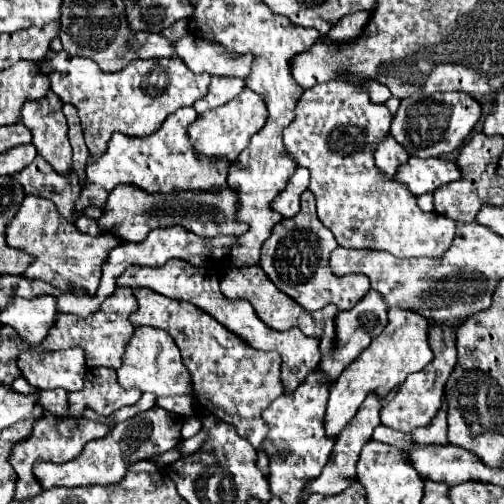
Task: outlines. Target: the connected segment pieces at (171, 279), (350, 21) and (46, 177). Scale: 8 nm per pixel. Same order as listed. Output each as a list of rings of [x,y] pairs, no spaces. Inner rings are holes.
[[[167,261],[167,265],[163,265],[159,269],[129,267],[117,279],[117,285],[119,287],[127,285],[127,287],[133,287],[133,289],[135,287],[147,287],[147,289],[155,289],[157,293],[161,293],[165,297],[189,301],[189,303],[197,305],[199,309],[205,309],[207,313],[211,313],[225,329],[239,335],[239,339],[243,339],[253,349],[277,351],[281,355],[281,381],[283,381],[285,393],[293,393],[297,389],[297,385],[307,379],[307,373],[311,373],[311,369],[315,369],[321,361],[319,339],[303,335],[297,327],[293,327],[289,331],[275,331],[275,329],[267,327],[257,317],[255,309],[245,299],[233,299],[231,301],[219,291],[219,277],[211,269],[195,269],[193,265],[187,265],[187,261]]]
[[[371,13],[347,15],[327,35],[323,35],[321,39],[329,39],[329,41],[349,41],[349,39],[355,39],[355,37],[359,37],[363,27],[367,25],[369,17],[371,17]]]
[[[35,157],[35,161],[13,175],[15,181],[19,181],[25,189],[25,195],[37,195],[37,197],[47,197],[57,205],[57,211],[67,219],[67,221],[75,221],[75,201],[79,199],[81,193],[81,185],[77,181],[77,177],[71,173],[71,177],[63,177],[61,173],[55,173],[55,169],[51,169],[51,165],[47,165],[47,161],[43,161],[43,157]]]

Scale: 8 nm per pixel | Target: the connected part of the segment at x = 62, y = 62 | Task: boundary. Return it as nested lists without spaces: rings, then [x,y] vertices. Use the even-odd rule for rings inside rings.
[[[65,51],[47,53],[45,61],[53,67],[53,73],[49,75],[51,91],[57,93],[63,103],[71,103],[79,111],[85,143],[93,157],[99,157],[103,153],[107,141],[111,139],[111,135],[115,131],[129,135],[129,137],[147,137],[147,135],[155,133],[167,115],[171,115],[173,111],[177,111],[181,107],[191,107],[197,99],[205,97],[209,81],[211,81],[209,75],[191,73],[191,69],[187,69],[187,65],[183,65],[183,61],[179,61],[179,57],[147,59],[147,61],[137,59],[137,61],[131,61],[125,69],[115,71],[115,73],[103,73],[99,69],[99,65],[95,65],[95,61],[91,61],[87,57],[73,57]]]

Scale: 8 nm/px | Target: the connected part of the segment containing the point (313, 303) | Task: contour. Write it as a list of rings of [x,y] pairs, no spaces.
[[[305,191],[301,195],[301,211],[291,219],[279,221],[279,225],[275,225],[275,229],[271,231],[271,237],[263,243],[259,265],[275,283],[275,287],[297,301],[303,309],[307,309],[307,313],[317,311],[329,303],[333,303],[339,311],[347,311],[355,307],[371,287],[367,277],[363,275],[335,277],[331,273],[329,255],[335,247],[337,241],[333,233],[317,219],[313,193]]]

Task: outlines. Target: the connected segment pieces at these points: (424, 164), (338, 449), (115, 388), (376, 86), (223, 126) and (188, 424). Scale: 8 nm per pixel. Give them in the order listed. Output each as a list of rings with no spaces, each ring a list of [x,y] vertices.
[[[411,157],[405,165],[399,167],[399,173],[395,175],[395,179],[403,185],[407,185],[407,189],[419,197],[423,193],[433,193],[437,187],[457,181],[461,179],[461,171],[455,165],[455,161],[447,161],[447,159],[419,159],[419,157]]]
[[[371,393],[371,395],[363,401],[363,405],[359,407],[357,415],[355,415],[355,417],[349,421],[349,425],[339,433],[339,437],[337,437],[337,441],[335,441],[335,449],[333,449],[333,453],[331,453],[331,461],[327,461],[327,465],[323,467],[323,473],[321,473],[315,481],[311,481],[311,487],[303,489],[303,495],[305,495],[305,497],[301,497],[301,503],[303,503],[309,495],[313,495],[313,493],[337,495],[337,493],[341,493],[343,489],[347,489],[347,487],[355,481],[355,465],[357,465],[357,461],[359,461],[361,447],[371,439],[373,429],[381,423],[381,421],[379,421],[379,409],[381,409],[381,399]]]
[[[87,369],[85,387],[81,391],[67,393],[69,417],[81,417],[85,409],[93,409],[107,417],[125,405],[135,405],[139,397],[139,389],[124,389],[117,383],[115,369]]]
[[[371,81],[367,85],[365,83],[359,83],[359,87],[367,89],[371,93],[371,101],[375,101],[375,103],[385,103],[391,97],[391,91],[387,87],[383,87],[381,83],[377,83],[377,81]]]
[[[245,87],[243,93],[233,101],[229,101],[227,105],[199,115],[197,121],[189,125],[189,141],[195,153],[211,161],[213,165],[217,161],[235,161],[237,155],[249,145],[251,135],[255,135],[265,125],[265,121],[267,121],[267,107],[263,99]]]
[[[191,416],[185,419],[181,429],[182,439],[188,439],[197,434],[202,428],[202,422],[197,416]]]

